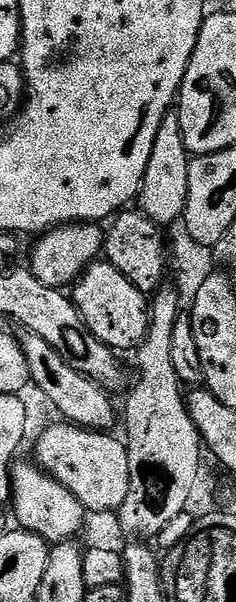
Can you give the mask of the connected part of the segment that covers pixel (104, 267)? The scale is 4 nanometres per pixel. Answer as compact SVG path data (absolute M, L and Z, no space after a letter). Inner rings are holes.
M106 260L92 262L82 278L74 283L74 290L73 301L79 309L79 315L85 320L89 332L93 332L93 336L97 336L97 340L101 340L116 352L134 351L145 340L147 329L151 323L148 295L142 294L125 276L121 276L121 272L117 272L117 268L113 268L110 262Z

